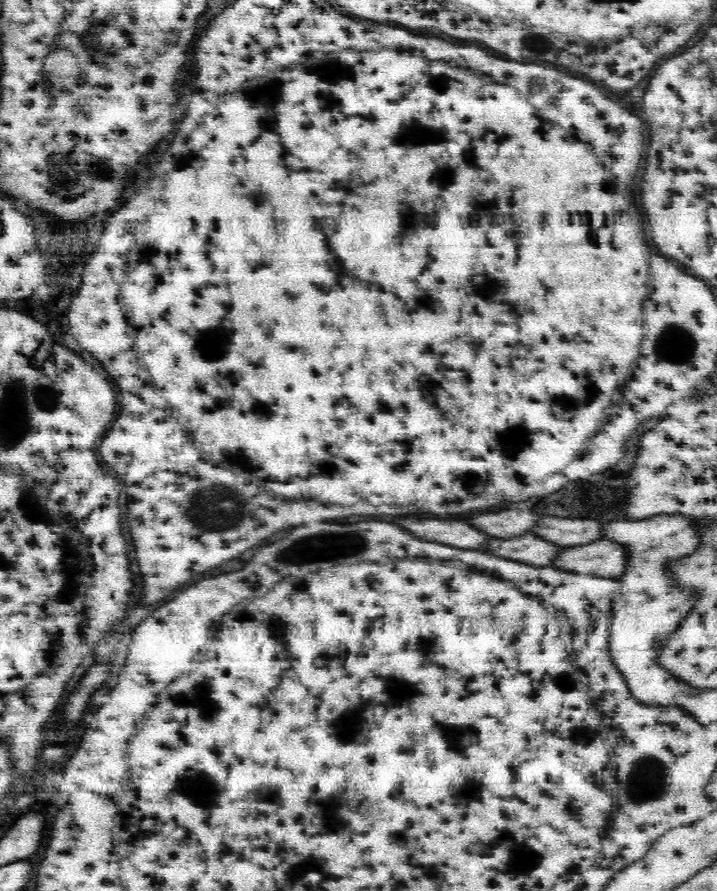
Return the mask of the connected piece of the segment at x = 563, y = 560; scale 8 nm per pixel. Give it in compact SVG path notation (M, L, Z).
M600 539L564 548L554 558L552 565L572 573L618 579L628 566L628 555L620 543Z

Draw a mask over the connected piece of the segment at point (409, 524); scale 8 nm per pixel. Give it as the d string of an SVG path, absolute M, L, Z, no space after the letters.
M396 518L394 522L402 524L406 530L416 534L418 538L430 540L430 542L444 542L450 546L458 548L472 548L478 550L480 546L490 542L490 536L480 532L478 528L470 526L466 518L440 520L440 518L430 518L430 520L418 520L418 518Z

